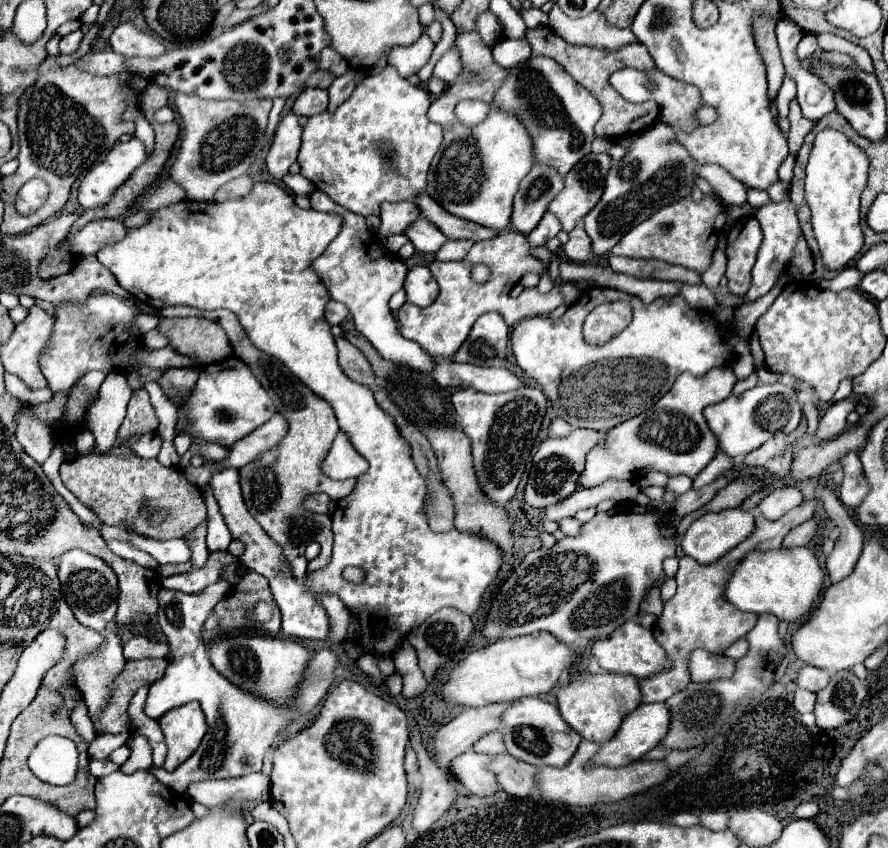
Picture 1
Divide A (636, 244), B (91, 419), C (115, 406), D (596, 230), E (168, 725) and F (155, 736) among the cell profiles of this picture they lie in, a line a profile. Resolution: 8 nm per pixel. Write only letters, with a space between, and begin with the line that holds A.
A
B C
D
E
F

